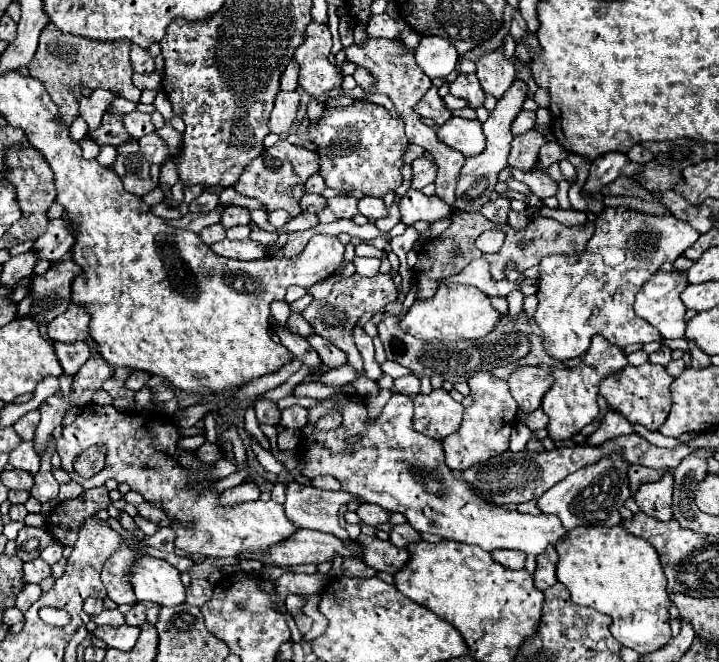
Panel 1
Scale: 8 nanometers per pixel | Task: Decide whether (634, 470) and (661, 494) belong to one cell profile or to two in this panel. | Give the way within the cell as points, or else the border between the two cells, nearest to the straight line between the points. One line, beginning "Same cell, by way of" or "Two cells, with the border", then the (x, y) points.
Two cells, with the border (633, 493), (637, 492), (639, 487), (645, 483), (658, 481), (669, 471)

